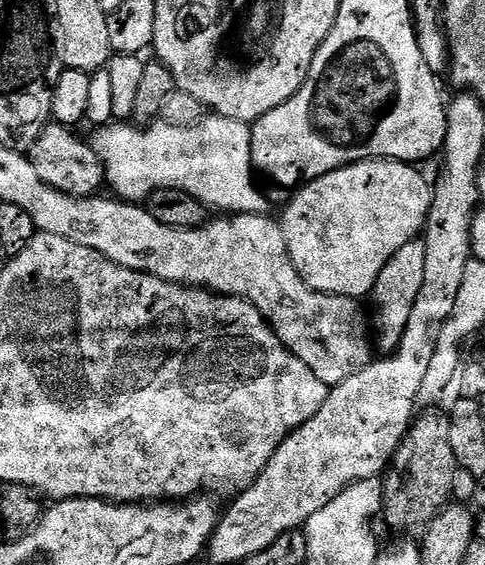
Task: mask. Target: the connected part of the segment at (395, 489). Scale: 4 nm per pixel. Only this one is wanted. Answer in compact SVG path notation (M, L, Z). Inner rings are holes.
M423 414L407 430L407 435L382 480L381 519L391 527L404 527L405 530L416 533L422 532L452 502L453 481L455 474L460 471L457 457L453 457L453 444L449 441L449 414Z

